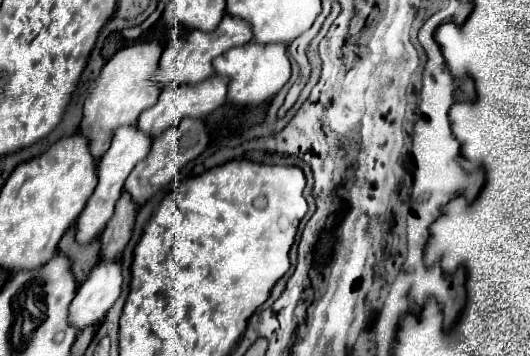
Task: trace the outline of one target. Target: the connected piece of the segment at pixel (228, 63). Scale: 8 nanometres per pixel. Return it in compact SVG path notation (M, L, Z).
M248 42L248 44L230 48L228 52L220 54L212 66L214 66L216 74L230 78L228 100L234 104L266 102L290 80L290 60L286 54L286 44L260 46L256 42Z

